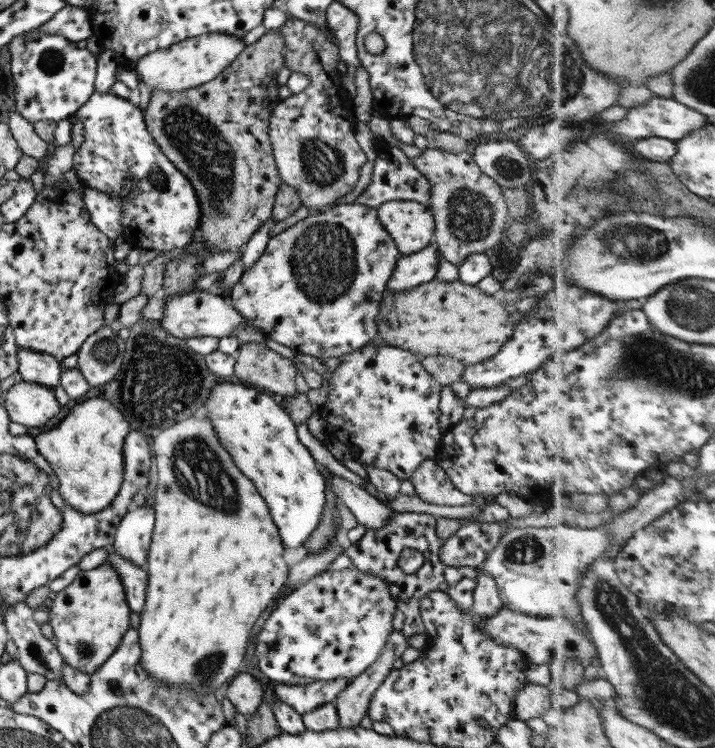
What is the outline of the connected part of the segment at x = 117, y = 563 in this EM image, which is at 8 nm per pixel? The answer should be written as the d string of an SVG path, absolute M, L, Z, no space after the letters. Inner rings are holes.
M113 552L108 553L105 562L111 564L111 568L117 572L129 610L139 614L141 606L143 606L145 587L147 587L147 573L145 569Z

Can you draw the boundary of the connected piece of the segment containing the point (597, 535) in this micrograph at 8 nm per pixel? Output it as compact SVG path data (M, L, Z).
M545 526L545 528L515 528L505 532L497 541L493 550L480 564L481 572L493 578L496 584L498 597L504 608L514 610L534 617L567 617L581 627L587 636L587 622L581 612L581 604L577 602L577 591L583 585L583 577L589 571L593 561L605 553L605 549L613 544L607 527L594 529L575 526Z

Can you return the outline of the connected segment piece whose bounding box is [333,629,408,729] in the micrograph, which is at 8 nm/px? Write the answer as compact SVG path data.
M394 629L387 637L387 642L377 656L359 676L356 676L344 690L341 690L333 701L337 710L338 728L353 728L368 714L368 705L381 680L393 668L393 661L401 658L407 648L407 639Z

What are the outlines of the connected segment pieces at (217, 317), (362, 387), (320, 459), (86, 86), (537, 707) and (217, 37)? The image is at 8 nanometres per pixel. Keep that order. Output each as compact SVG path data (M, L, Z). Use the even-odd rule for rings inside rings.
M194 291L181 296L164 297L163 318L159 318L161 327L175 336L175 338L198 341L205 336L215 338L229 336L233 330L241 330L245 326L252 326L243 315L239 315L231 307L228 297L213 295L210 291Z
M367 344L350 354L343 355L341 363L327 380L326 400L317 412L326 422L325 437L344 444L351 456L365 470L375 466L387 470L400 481L408 480L423 459L433 457L441 446L442 432L437 426L439 416L440 384L425 372L420 356L399 348L374 348Z
M300 423L296 426L295 435L299 442L307 448L307 451L311 454L313 460L315 460L315 463L319 463L327 468L331 474L342 477L347 481L355 482L356 486L364 488L364 480L336 460L327 450L324 443L311 435L306 423Z
M39 28L21 32L6 43L11 71L11 95L15 99L14 112L30 123L51 119L67 119L87 102L94 90L97 56L87 49L78 49L75 43L55 36L41 34Z
M540 675L527 679L517 687L512 699L512 719L527 721L541 717L550 708L550 692Z
M205 33L145 54L136 61L133 69L135 74L137 73L137 80L149 84L151 91L180 91L213 80L245 47L243 37L225 33Z

